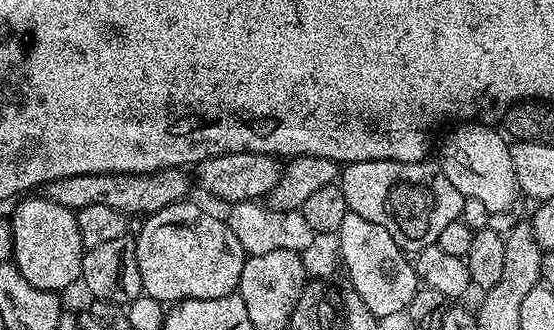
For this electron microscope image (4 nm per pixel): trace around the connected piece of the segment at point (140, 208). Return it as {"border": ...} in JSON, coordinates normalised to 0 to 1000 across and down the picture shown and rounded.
{"border":[[[321,509],[287,512],[283,524],[126,530],[119,542],[85,548],[76,567],[76,594],[90,615],[105,615],[105,627],[119,627],[132,639],[148,627],[170,627],[170,615],[177,615],[184,627],[206,627],[206,639],[220,639],[227,652],[265,652],[282,645],[292,627],[307,627],[341,594],[343,536],[332,524],[338,521],[330,509]]]}

